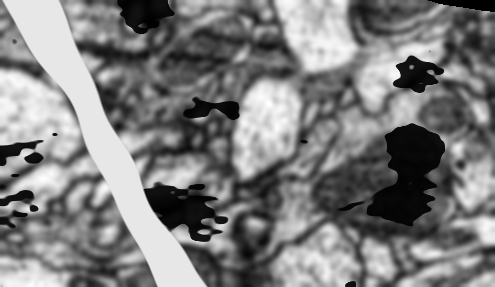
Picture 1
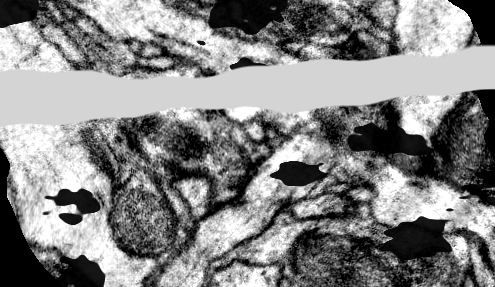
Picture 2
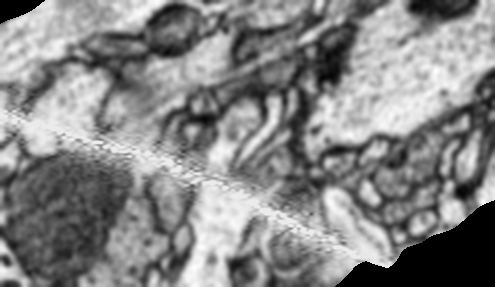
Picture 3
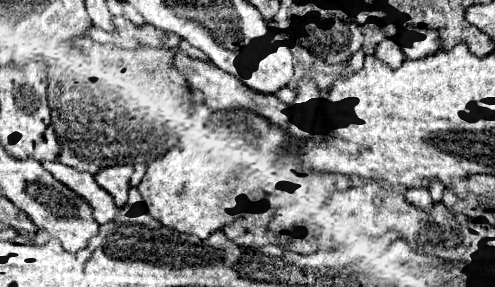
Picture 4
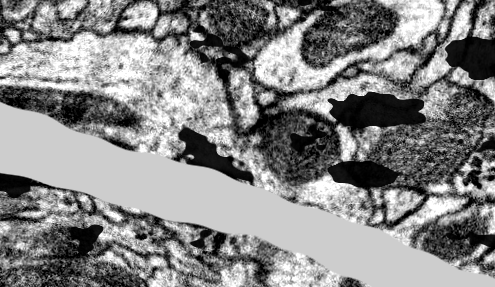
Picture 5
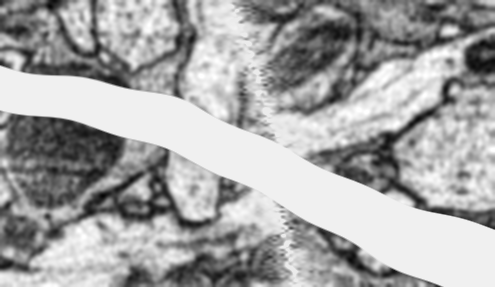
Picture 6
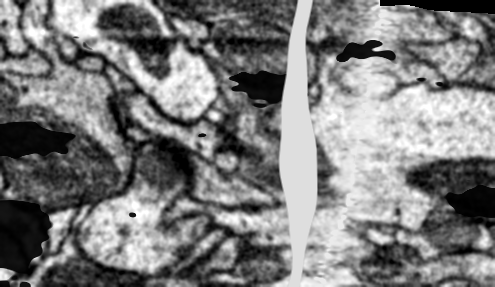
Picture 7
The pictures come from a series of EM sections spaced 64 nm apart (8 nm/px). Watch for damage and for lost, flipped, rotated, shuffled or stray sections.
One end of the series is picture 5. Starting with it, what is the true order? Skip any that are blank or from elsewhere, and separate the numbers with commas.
5, 4, 7, 3, 1, 2, 6

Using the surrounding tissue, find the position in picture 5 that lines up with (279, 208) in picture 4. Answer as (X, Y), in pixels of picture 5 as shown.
(223, 270)

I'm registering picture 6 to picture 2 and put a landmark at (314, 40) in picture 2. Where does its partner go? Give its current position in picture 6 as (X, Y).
(237, 262)

